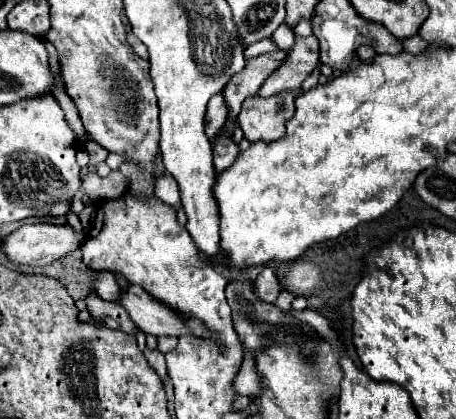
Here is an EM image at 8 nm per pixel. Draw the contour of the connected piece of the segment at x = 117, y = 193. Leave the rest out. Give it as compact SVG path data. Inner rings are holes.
M111 171L109 177L99 177L97 173L85 173L81 175L83 179L83 189L93 201L103 201L103 199L117 199L127 193L129 181L119 173Z

